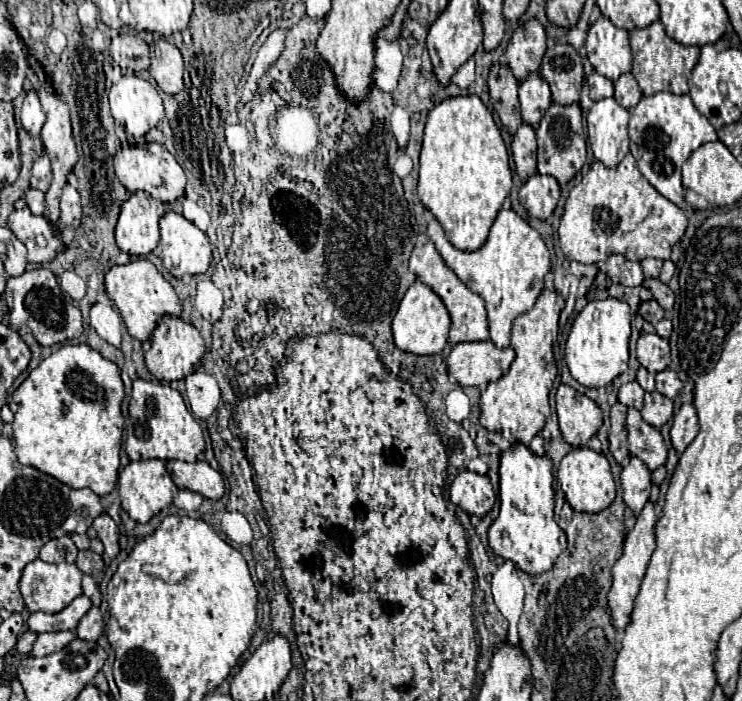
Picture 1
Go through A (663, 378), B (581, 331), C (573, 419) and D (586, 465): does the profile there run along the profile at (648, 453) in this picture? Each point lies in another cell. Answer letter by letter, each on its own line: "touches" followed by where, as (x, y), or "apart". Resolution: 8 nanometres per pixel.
A: apart
B: apart
C: apart
D: apart

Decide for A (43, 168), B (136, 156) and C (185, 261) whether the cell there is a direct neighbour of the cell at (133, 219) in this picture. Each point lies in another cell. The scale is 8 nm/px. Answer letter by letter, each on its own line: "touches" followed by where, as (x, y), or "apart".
A: apart
B: touches (146, 193)
C: touches (159, 234)

